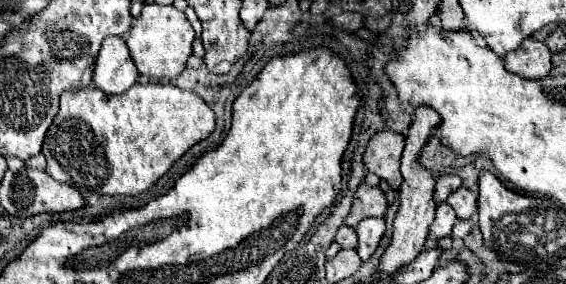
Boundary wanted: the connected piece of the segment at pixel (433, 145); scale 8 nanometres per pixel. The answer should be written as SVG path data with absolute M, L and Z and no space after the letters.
M435 135L429 139L427 147L421 151L421 163L425 167L429 167L435 175L441 175L445 171L449 171L451 167L463 167L469 165L473 161L477 161L481 155L469 155L469 157L461 157L459 153L453 151L445 151L445 147L441 145L441 139L437 139Z

